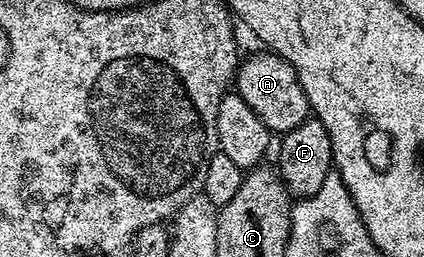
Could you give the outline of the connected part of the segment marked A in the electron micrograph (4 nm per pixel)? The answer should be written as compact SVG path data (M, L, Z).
M259 51L239 65L234 77L235 91L239 92L242 98L246 98L246 104L258 114L258 118L262 118L269 132L283 134L294 130L294 126L298 126L310 116L308 99L300 85L298 74L294 66L290 66L290 62L286 62L276 53Z

